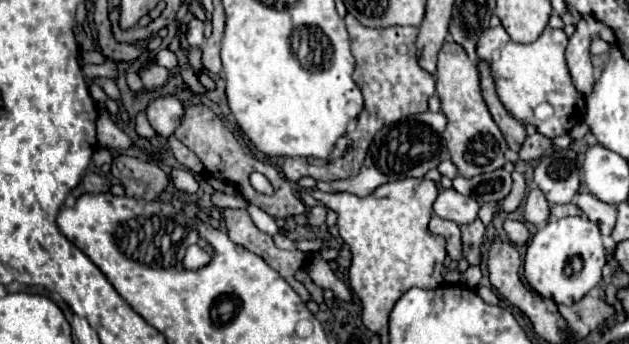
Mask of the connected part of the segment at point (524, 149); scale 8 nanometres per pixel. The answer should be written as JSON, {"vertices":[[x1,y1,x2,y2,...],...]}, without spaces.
{"vertices":[[535,132,535,134,527,136,525,144,523,144,523,146,521,146,521,150,519,150,519,158,521,158,521,160,525,160,525,162,539,160,539,158,545,154,545,150,549,150,551,146,553,146,551,138,541,136,539,132]]}

